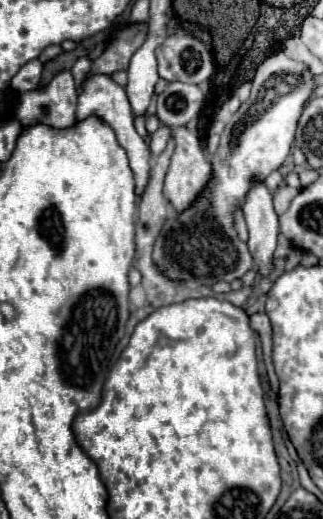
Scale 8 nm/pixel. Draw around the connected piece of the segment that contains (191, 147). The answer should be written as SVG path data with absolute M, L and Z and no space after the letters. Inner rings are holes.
M167 127L167 129L171 129L171 137L175 139L175 153L171 157L171 165L169 165L169 171L165 177L165 197L173 203L175 211L183 211L195 201L199 191L209 181L211 163L205 159L205 151L203 151L197 135L193 135L185 127Z

